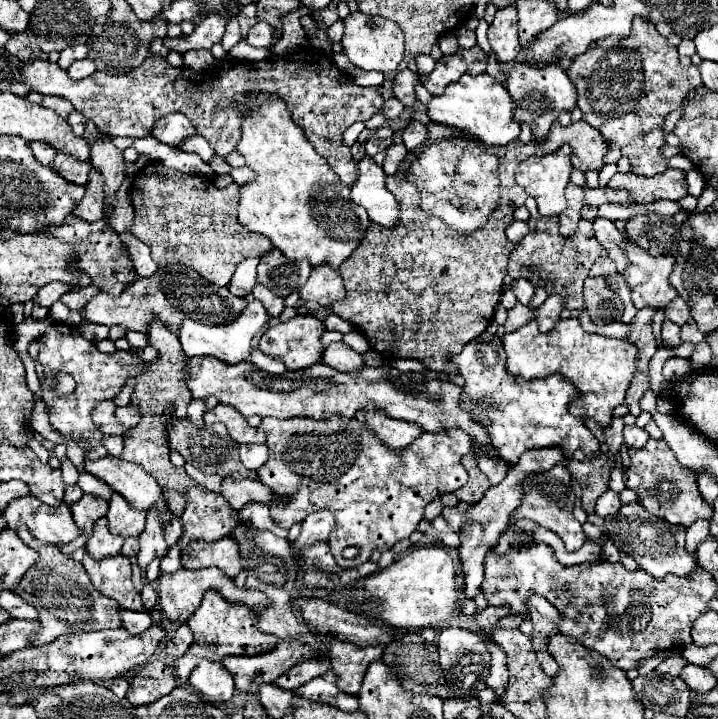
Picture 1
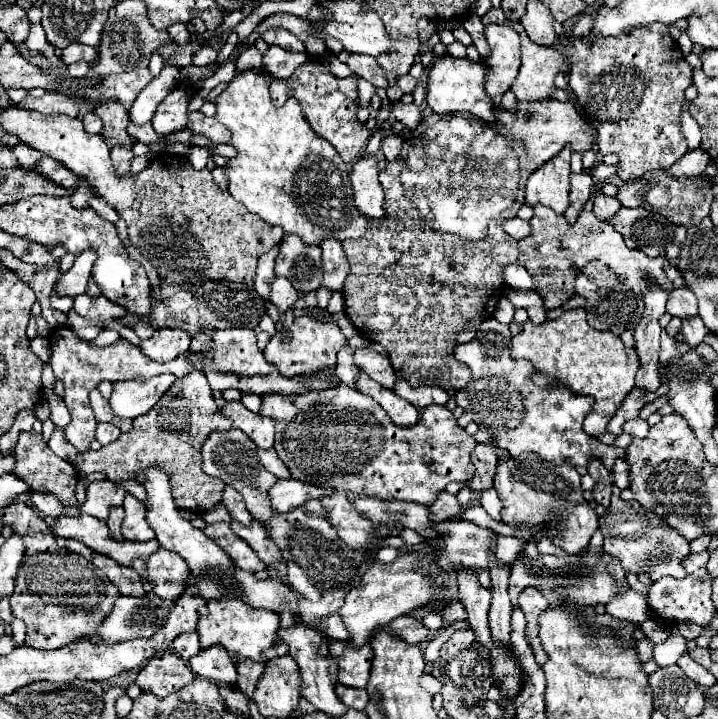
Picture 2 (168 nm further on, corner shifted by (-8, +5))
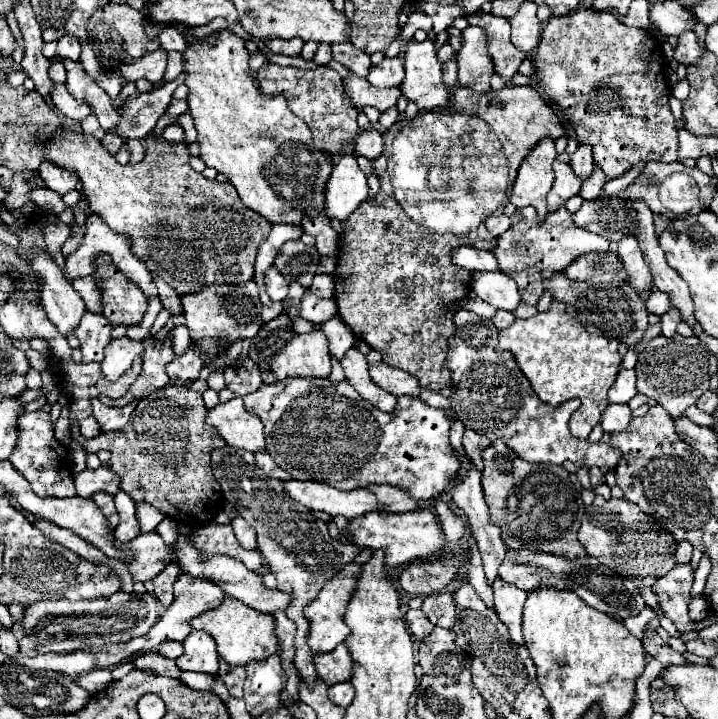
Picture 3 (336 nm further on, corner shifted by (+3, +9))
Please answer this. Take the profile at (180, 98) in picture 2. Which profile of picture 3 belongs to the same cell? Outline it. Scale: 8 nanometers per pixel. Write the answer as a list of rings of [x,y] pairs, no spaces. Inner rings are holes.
[[[180,73],[174,81],[164,83],[160,89],[154,89],[150,93],[142,93],[138,97],[128,99],[126,111],[120,117],[120,123],[116,125],[116,133],[122,139],[142,139],[152,133],[158,119],[166,113],[174,89],[184,83],[186,73]]]

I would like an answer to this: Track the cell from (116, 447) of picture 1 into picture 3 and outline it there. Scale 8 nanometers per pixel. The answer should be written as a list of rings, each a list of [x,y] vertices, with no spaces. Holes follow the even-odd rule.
[[[88,417],[88,419],[84,419],[84,421],[80,423],[80,433],[82,433],[82,437],[90,439],[90,437],[96,437],[96,435],[100,435],[102,431],[100,431],[100,427],[98,427],[96,419]]]

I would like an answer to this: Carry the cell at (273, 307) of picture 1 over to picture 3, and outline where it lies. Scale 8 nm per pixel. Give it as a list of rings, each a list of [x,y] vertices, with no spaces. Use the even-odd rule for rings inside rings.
[[[272,265],[266,273],[266,289],[268,289],[268,295],[272,301],[284,301],[286,295],[288,295],[288,281],[280,275],[280,271]]]

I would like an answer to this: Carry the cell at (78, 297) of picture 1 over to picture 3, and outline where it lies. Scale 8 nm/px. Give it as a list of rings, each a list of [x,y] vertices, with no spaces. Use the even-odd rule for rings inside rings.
[[[86,311],[80,319],[74,335],[80,341],[84,361],[100,363],[104,359],[104,347],[112,339],[112,323],[108,323],[104,313]]]

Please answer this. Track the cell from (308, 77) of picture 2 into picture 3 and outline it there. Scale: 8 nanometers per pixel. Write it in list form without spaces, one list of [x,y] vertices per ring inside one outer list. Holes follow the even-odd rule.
[[[268,63],[264,69],[256,75],[260,89],[264,95],[274,97],[276,93],[284,95],[288,101],[288,107],[310,127],[314,145],[326,153],[330,153],[334,159],[340,157],[342,149],[348,147],[356,135],[358,135],[358,109],[350,105],[345,93],[344,85],[339,73],[335,70],[319,67],[315,70],[303,70],[298,67],[280,67],[274,63]],[[316,95],[324,97],[316,97]]]

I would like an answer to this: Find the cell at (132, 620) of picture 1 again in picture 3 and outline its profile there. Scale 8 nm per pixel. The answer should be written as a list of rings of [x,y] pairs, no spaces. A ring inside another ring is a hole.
[[[118,591],[108,599],[98,601],[40,601],[26,609],[24,629],[26,637],[20,641],[20,651],[26,655],[38,653],[68,653],[84,647],[100,647],[112,643],[126,643],[134,637],[146,635],[158,621],[156,597],[150,593]]]

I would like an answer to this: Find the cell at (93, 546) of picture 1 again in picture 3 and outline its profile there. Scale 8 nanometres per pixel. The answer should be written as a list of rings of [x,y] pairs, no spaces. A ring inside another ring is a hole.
[[[96,493],[92,499],[94,499],[94,503],[98,505],[98,509],[102,511],[102,515],[106,517],[110,529],[114,529],[116,523],[118,523],[118,515],[116,515],[116,507],[114,507],[112,495],[108,495],[108,493]]]

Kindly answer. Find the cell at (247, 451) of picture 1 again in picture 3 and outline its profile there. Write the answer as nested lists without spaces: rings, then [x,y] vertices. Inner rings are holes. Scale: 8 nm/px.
[[[258,451],[258,453],[254,453],[254,457],[256,457],[256,465],[266,473],[266,475],[272,475],[272,477],[276,477],[276,479],[290,479],[290,475],[286,473],[286,471],[282,471],[274,461],[272,461],[272,457],[266,453],[266,451]]]

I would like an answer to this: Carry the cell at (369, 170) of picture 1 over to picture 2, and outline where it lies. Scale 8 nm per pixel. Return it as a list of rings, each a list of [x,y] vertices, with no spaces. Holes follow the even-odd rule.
[[[375,157],[359,159],[349,173],[353,187],[353,205],[359,209],[361,215],[371,219],[379,219],[379,215],[385,215],[383,189],[377,177],[379,177],[379,165]]]

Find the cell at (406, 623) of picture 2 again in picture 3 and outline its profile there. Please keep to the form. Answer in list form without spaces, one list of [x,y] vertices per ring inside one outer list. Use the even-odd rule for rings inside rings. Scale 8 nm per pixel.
[[[408,611],[404,619],[406,619],[406,625],[410,627],[410,633],[412,633],[414,637],[418,637],[418,639],[430,635],[432,629],[434,629],[434,625],[424,617],[422,611]]]

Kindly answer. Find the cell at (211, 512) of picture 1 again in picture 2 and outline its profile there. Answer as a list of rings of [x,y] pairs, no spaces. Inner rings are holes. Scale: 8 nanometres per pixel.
[[[219,503],[217,507],[213,507],[211,511],[207,511],[205,515],[203,515],[203,519],[207,521],[207,523],[229,523],[231,521],[231,515],[229,515],[229,511],[223,507],[223,503]]]

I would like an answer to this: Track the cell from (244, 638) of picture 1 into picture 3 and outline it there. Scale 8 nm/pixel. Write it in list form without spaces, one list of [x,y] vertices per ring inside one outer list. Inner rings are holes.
[[[224,597],[220,607],[210,609],[208,613],[200,613],[190,619],[190,627],[196,631],[206,631],[214,637],[218,645],[218,655],[230,665],[246,665],[252,659],[266,659],[268,655],[278,651],[278,639],[274,633],[274,617],[254,611],[234,597]]]

